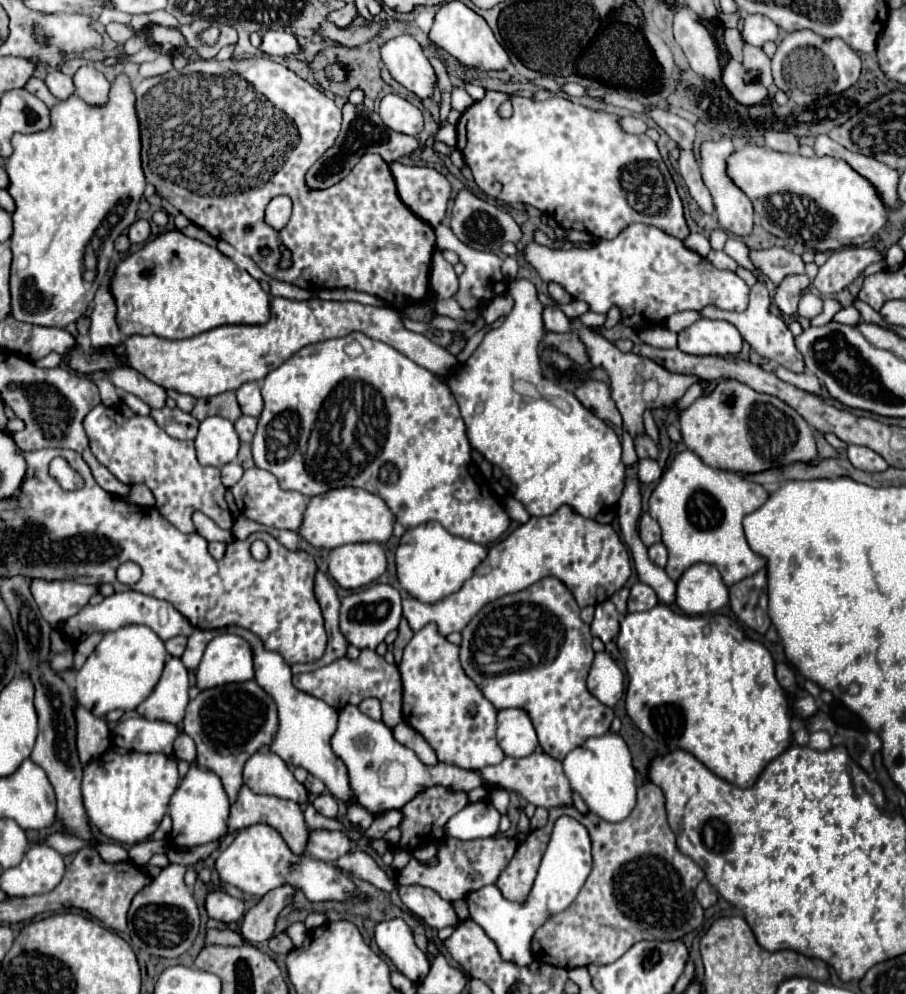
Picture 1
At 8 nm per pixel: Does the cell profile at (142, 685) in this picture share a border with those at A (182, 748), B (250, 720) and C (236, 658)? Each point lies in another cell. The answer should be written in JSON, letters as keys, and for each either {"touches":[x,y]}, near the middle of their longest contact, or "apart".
{"A":"apart","B":"apart","C":"apart"}

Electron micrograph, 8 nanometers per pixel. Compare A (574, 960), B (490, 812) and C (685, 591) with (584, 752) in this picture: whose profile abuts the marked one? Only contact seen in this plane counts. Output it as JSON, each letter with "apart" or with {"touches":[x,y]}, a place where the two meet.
{"A":{"touches":[616,821]},"B":"apart","C":"apart"}

